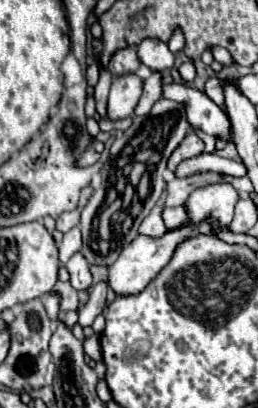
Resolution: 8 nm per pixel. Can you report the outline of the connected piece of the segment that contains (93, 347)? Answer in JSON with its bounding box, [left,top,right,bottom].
[74,330,102,360]

